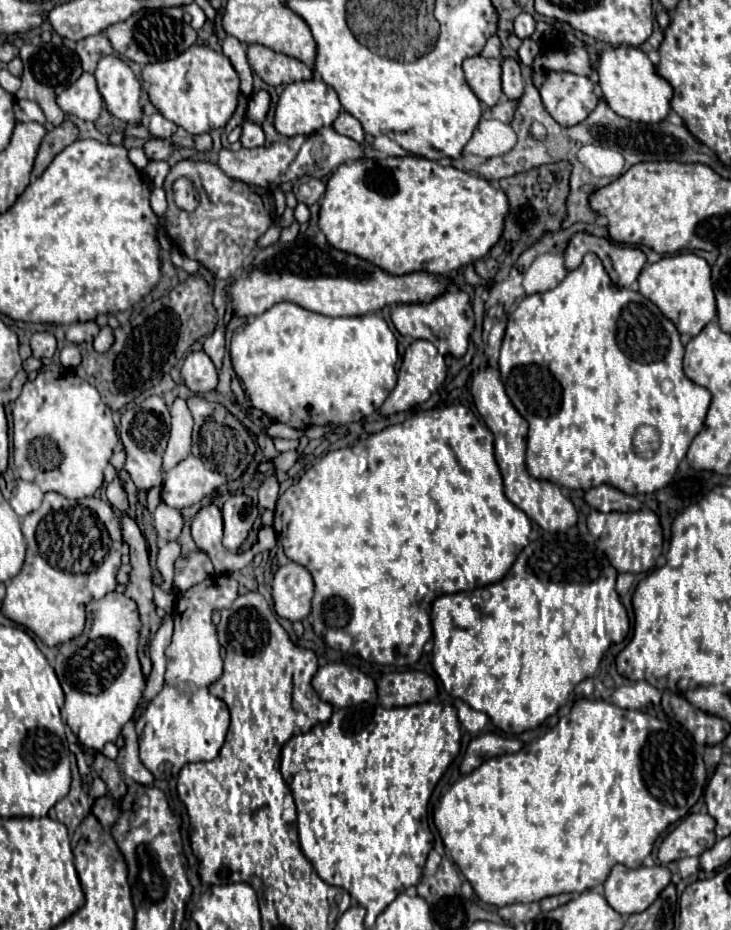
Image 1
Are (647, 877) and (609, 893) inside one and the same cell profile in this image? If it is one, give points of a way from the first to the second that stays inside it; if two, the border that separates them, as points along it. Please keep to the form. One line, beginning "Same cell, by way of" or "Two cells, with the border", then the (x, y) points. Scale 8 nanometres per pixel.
Same cell, by way of (634, 895)

